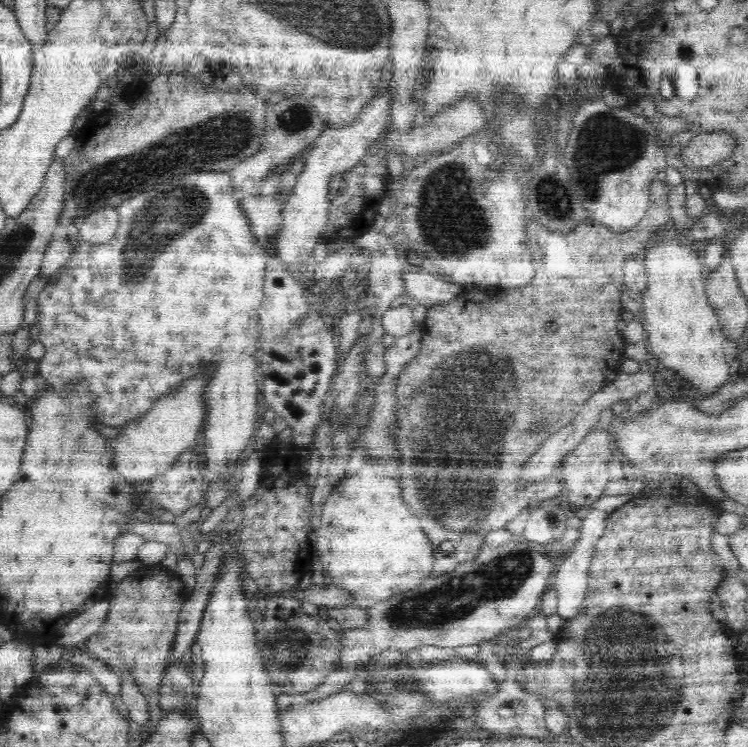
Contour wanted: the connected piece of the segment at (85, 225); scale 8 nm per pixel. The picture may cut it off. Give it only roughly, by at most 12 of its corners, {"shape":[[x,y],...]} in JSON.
{"shape":[[115,208],[96,210],[79,223],[79,240],[104,244],[116,234]]}

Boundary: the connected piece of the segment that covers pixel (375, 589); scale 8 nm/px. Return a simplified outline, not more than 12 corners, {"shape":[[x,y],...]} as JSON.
{"shape":[[366,462],[324,503],[313,552],[357,607],[421,586],[432,542]]}

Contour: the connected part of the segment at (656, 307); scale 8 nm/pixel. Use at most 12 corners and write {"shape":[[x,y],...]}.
{"shape":[[643,251],[646,346],[704,396],[732,377],[702,254]]}

